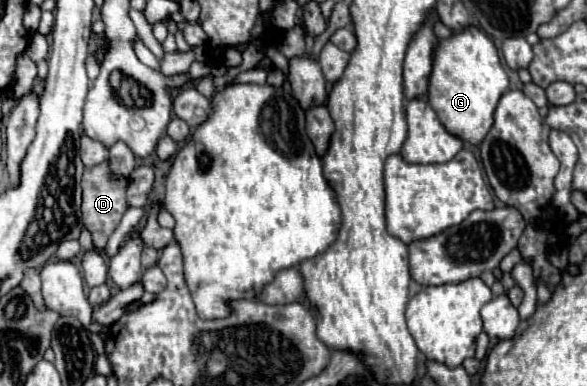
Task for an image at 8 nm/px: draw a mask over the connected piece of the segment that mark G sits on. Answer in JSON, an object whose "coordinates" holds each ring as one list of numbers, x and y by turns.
{"coordinates":[[478,26,466,28,466,32,452,34,450,40,440,40,434,52,434,70,430,74,430,86,428,86,428,100,434,112,438,114,442,126,462,142,480,146,486,134,490,132,494,124,494,110,500,100,500,96,508,92,508,76,500,64,500,56,496,52,494,42,488,38,486,32,482,32]]}

